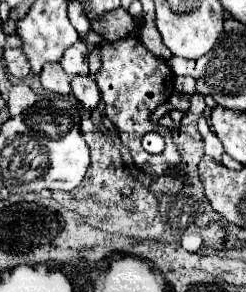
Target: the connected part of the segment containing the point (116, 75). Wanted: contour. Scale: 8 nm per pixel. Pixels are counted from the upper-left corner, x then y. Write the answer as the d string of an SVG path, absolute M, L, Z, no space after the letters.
M134 19L134 31L126 39L118 41L118 43L100 45L102 67L94 77L96 77L98 89L102 93L102 103L104 103L106 117L118 127L120 139L126 147L130 147L130 155L132 155L134 163L148 173L162 175L170 167L180 163L180 153L178 153L176 145L172 143L172 139L166 139L166 149L158 155L150 155L142 147L142 137L150 131L158 131L164 137L170 135L168 129L164 129L158 123L152 123L150 115L156 107L168 103L168 99L174 95L174 83L172 83L174 73L164 59L156 57L152 51L148 51L144 47L144 43L140 39L140 29L142 29L140 19Z

